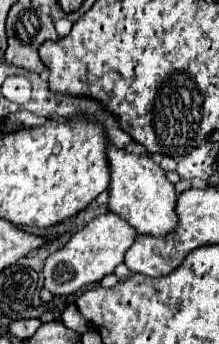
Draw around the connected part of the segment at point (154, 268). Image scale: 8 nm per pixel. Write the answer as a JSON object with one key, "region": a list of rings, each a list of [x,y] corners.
{"region":[[[138,234],[134,244],[128,248],[124,256],[124,264],[132,272],[140,272],[144,276],[166,276],[170,274],[178,262],[172,262],[172,252],[166,248],[168,236],[166,238],[156,238],[148,234]]]}

